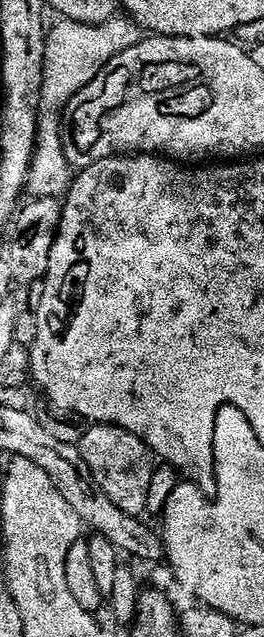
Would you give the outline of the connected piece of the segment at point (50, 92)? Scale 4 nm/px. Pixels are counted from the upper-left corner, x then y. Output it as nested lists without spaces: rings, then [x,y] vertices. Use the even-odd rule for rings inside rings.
[[[122,16],[104,24],[84,20],[76,23],[65,18],[57,22],[54,28],[52,26],[49,29],[44,46],[44,90],[38,111],[38,144],[34,148],[28,181],[29,191],[35,197],[62,198],[70,190],[72,169],[68,154],[64,152],[62,116],[59,113],[70,103],[71,98],[84,90],[84,86],[91,84],[106,70],[112,58],[124,54],[124,50],[131,48],[142,34],[138,24]]]

